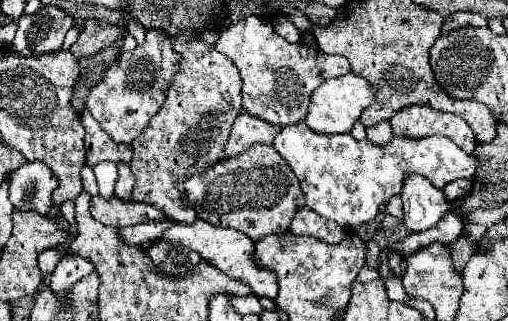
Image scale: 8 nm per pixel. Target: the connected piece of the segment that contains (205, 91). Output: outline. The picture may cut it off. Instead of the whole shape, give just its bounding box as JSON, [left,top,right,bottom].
[131,41,243,223]

